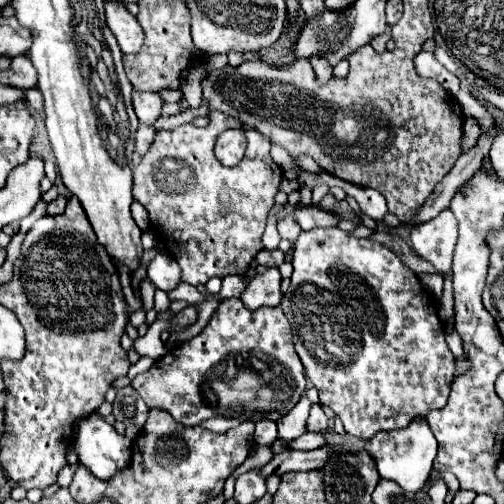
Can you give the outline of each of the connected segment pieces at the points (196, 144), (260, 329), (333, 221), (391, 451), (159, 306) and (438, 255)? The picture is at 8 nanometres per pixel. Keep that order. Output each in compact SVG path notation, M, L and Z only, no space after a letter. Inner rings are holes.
M211 112L209 118L211 122L205 128L183 124L173 130L157 132L149 152L133 168L133 198L147 208L151 228L163 242L165 252L173 256L183 270L183 282L193 286L205 284L213 276L223 278L229 274L243 274L251 268L257 252L263 248L261 236L265 230L265 220L275 204L273 198L279 192L279 182L283 178L283 170L271 160L269 154L271 140L255 130L247 130L249 144L245 158L237 166L225 168L213 154L215 140L221 132L241 128L241 124L223 112Z
M227 298L219 302L217 310L213 312L209 324L203 332L183 346L169 350L163 358L159 358L147 372L135 376L135 390L145 400L149 408L163 408L167 410L177 422L185 426L201 426L209 432L225 434L229 428L239 426L241 422L259 422L259 420L273 420L277 422L293 406L307 390L307 380L303 372L303 364L293 350L291 340L291 326L279 308L259 308L255 312L247 310L239 298ZM213 382L227 382L231 388L243 396L241 402L217 402L217 390L211 390Z
M307 206L307 208L301 208L301 210L295 210L295 220L299 222L299 226L303 230L311 230L315 226L333 228L341 220L341 216L333 214L333 212L327 212L319 206Z
M419 416L403 430L379 432L371 440L367 440L365 452L371 454L371 458L377 462L377 470L381 478L389 478L397 482L403 490L421 490L425 486L427 476L433 470L433 460L437 456L437 440L429 430L427 420Z
M157 290L157 292L155 292L155 306L153 306L153 310L155 310L157 314L163 314L163 312L169 310L169 306L171 306L169 296L167 296L163 290Z
M443 210L429 224L419 224L411 228L413 250L429 260L443 276L451 274L453 248L457 244L457 222L451 210Z

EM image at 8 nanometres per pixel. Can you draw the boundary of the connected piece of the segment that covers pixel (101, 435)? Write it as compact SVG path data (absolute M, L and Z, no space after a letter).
M91 412L91 416L85 416L85 420L79 420L75 426L75 436L73 436L73 448L81 460L95 476L101 480L109 480L125 468L131 460L131 440L125 436L119 436L111 424L105 422L105 418L99 412Z

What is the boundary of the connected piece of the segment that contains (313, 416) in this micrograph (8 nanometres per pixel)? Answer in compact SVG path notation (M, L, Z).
M313 404L313 406L311 406L309 420L307 420L309 432L325 432L325 430L327 430L327 422L329 422L329 418L325 416L323 408L321 408L319 404Z

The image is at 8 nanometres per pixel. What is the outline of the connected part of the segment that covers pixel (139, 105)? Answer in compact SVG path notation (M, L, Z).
M133 92L133 108L141 124L153 124L161 116L163 104L157 92Z

